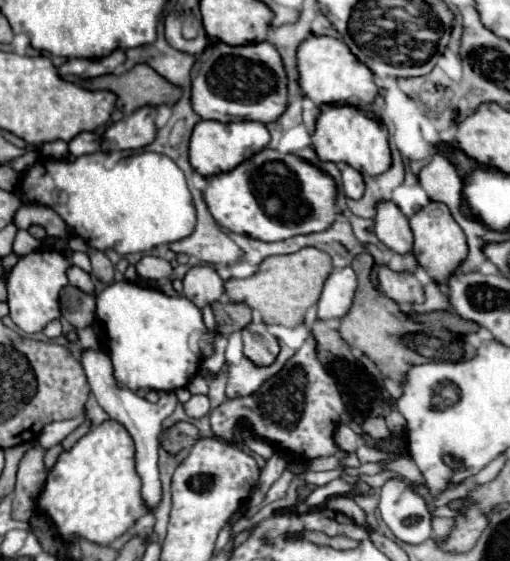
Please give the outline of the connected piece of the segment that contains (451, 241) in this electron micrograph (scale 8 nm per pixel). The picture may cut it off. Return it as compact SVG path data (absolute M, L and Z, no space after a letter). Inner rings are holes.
M429 202L425 208L421 208L409 218L409 224L415 238L413 254L419 258L419 264L429 272L429 276L437 284L445 284L447 278L457 270L461 260L467 256L467 242L465 242L463 230L453 220L449 208L441 202Z

